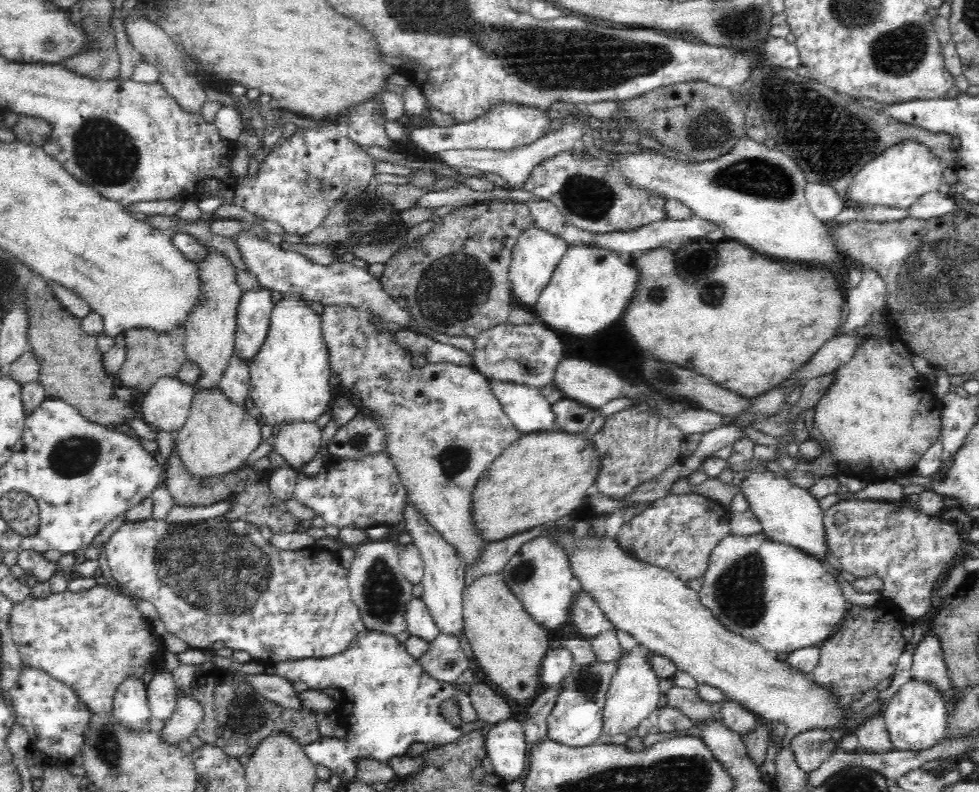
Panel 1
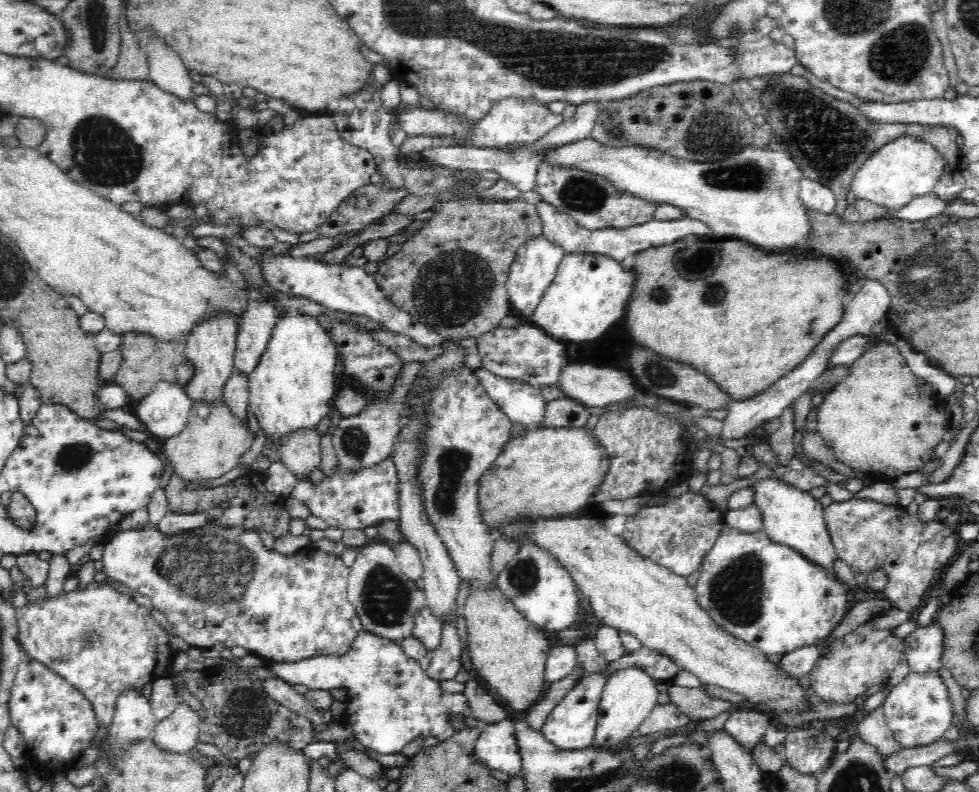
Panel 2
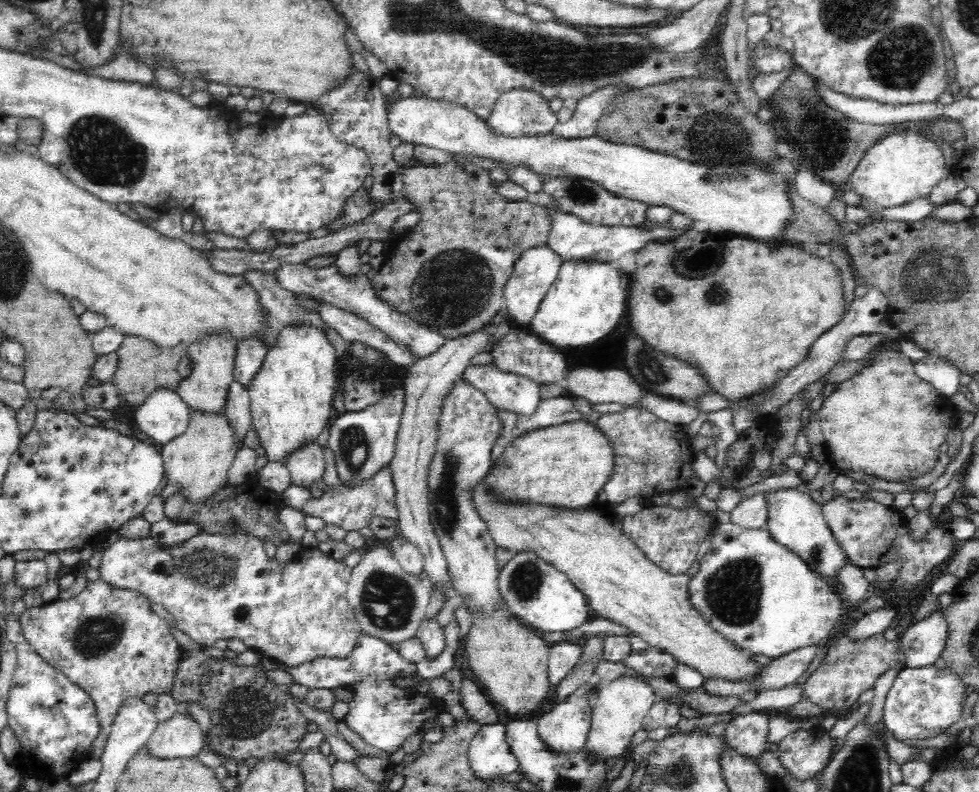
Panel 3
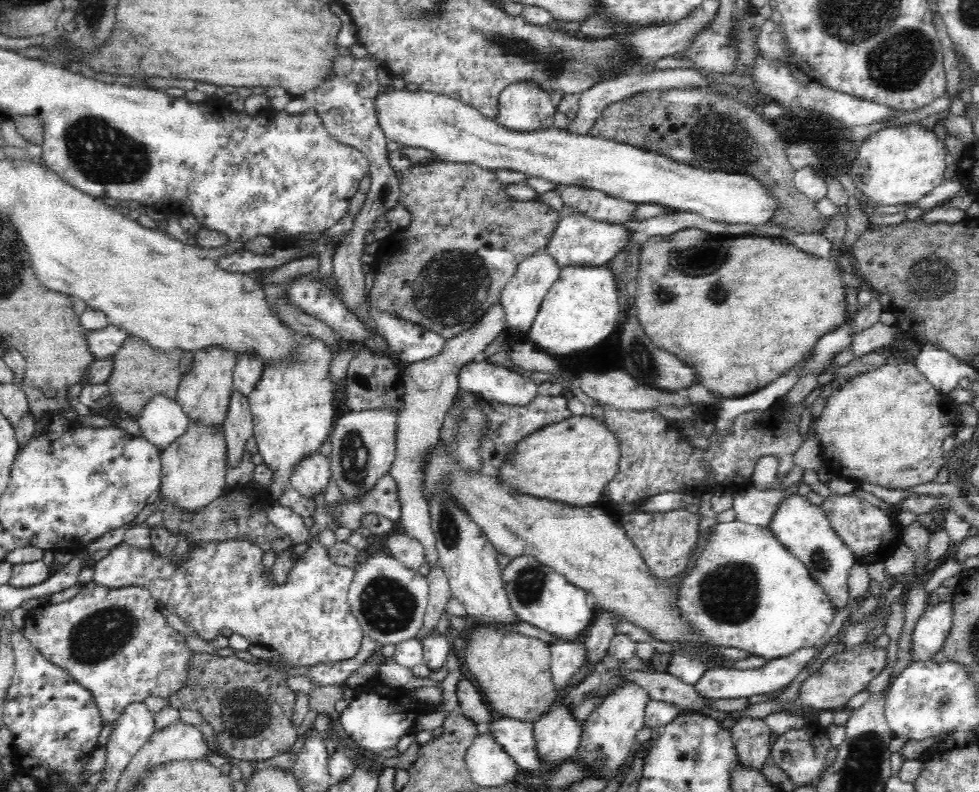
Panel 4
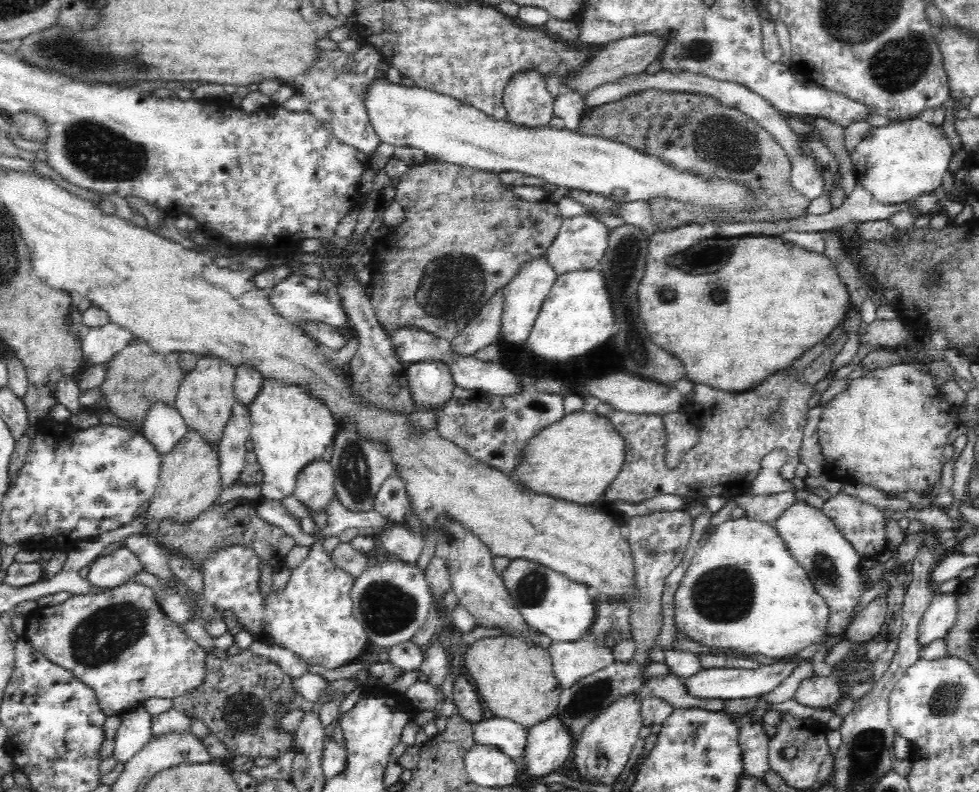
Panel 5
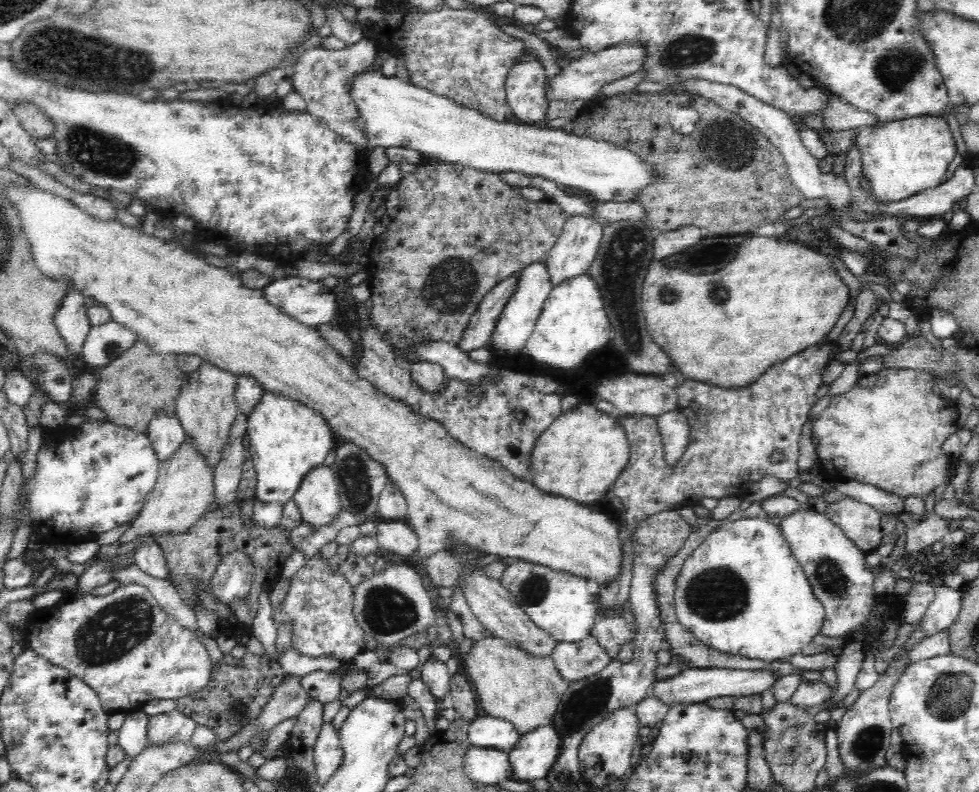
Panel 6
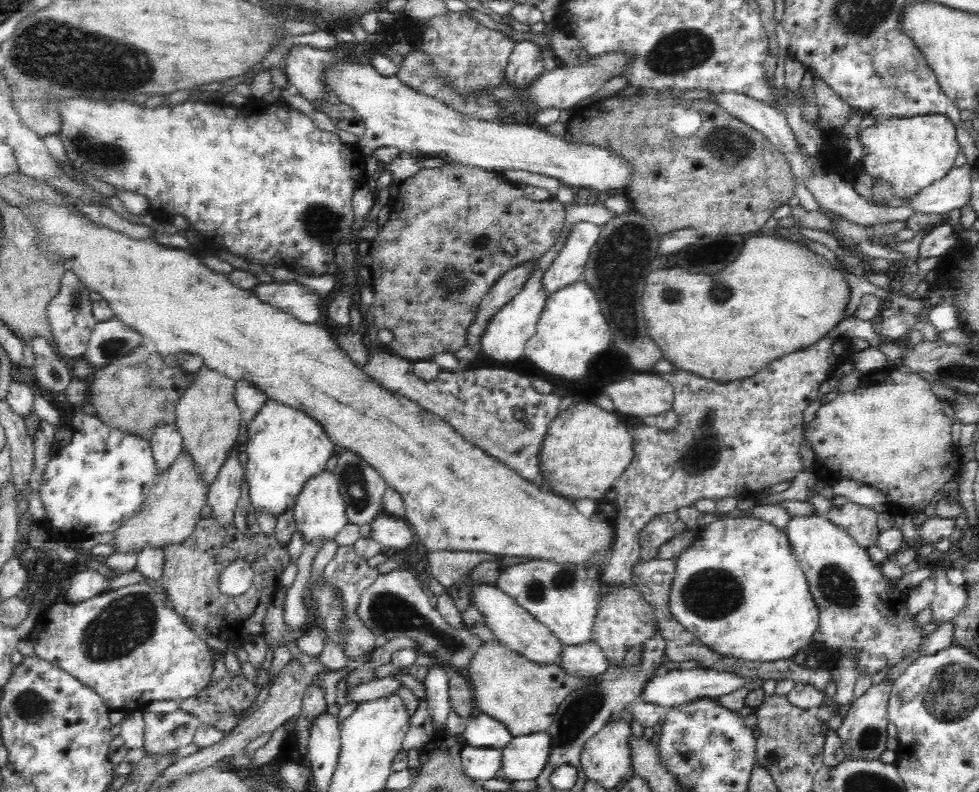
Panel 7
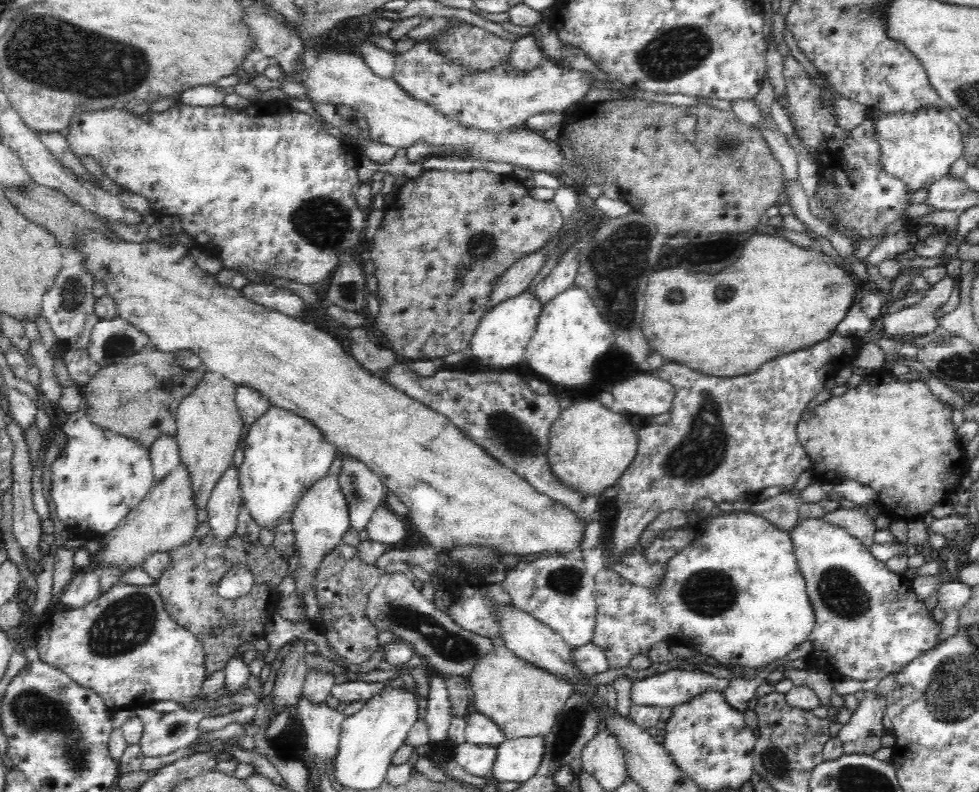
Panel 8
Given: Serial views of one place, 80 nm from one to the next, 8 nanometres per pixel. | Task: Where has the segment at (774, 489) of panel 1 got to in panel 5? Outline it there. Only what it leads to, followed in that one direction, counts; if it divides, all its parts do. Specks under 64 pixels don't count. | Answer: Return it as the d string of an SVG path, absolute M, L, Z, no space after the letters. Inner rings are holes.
M794 500L772 525L792 556L805 568L818 593L824 597L830 609L826 631L834 635L842 634L852 623L852 612L858 606L864 590L870 585L868 579L864 580L860 575L861 556L840 534L823 509L816 508L807 501Z

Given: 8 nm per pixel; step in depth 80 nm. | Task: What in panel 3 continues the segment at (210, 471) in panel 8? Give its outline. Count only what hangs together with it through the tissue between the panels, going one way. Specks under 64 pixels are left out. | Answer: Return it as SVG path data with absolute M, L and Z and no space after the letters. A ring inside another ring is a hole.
M227 332L206 333L206 336L198 336L198 340L194 340L190 346L187 346L192 370L184 380L181 380L176 390L178 395L186 401L190 410L222 412L229 384L233 381L236 352L237 341Z

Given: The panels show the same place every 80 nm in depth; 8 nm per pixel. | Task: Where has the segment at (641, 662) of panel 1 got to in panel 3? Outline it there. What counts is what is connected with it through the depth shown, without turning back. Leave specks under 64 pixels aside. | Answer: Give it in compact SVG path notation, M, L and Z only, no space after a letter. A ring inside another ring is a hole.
M638 671L626 673L624 676L612 680L609 684L599 686L597 700L593 706L593 718L590 733L588 733L588 741L584 751L590 752L593 757L604 758L614 762L624 756L629 756L631 751L631 741L634 733L642 728L642 722L649 714L650 708L658 701L657 695L654 693L653 687L649 684L649 680L639 676Z

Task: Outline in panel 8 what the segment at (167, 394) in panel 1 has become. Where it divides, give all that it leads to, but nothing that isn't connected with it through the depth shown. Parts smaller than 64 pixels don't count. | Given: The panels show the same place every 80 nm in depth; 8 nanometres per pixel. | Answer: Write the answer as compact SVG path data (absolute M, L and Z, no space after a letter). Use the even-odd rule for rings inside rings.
M159 434L149 446L149 455L156 480L162 480L180 462L175 434Z

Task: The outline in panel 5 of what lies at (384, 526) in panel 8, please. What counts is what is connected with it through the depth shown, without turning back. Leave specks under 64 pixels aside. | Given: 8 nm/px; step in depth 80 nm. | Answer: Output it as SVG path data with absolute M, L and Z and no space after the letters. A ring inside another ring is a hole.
M403 523L386 526L379 532L379 539L387 552L394 554L396 558L407 565L415 566L414 564L418 562L420 554L422 554L423 539Z

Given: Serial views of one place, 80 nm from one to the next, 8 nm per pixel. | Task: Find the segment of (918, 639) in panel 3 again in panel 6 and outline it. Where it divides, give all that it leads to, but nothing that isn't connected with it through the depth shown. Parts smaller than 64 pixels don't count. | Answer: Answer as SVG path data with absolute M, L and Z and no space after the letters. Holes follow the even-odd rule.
M940 585L920 621L920 630L926 638L944 632L957 618L961 609L960 590Z

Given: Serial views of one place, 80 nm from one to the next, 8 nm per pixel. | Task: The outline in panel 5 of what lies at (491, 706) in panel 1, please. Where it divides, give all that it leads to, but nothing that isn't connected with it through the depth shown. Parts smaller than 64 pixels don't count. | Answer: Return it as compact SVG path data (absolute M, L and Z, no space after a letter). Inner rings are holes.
M460 674L454 681L452 698L456 705L456 712L461 718L468 720L474 726L483 722L484 712L482 709L484 703L481 701L477 689L466 680L464 674Z

